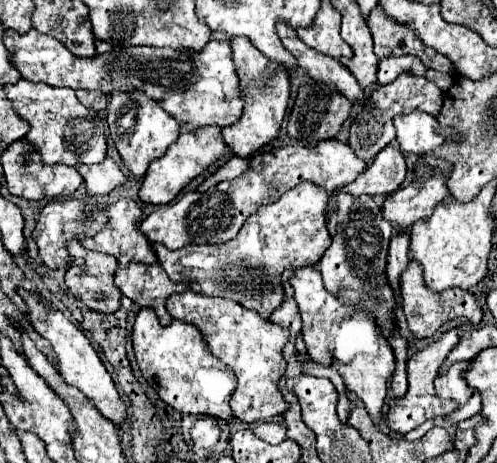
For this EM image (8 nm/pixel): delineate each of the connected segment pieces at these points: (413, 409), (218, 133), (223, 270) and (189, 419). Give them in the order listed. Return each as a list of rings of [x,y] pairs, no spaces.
[[[452,328],[448,332],[444,332],[436,342],[432,342],[430,346],[418,350],[410,360],[408,360],[408,392],[404,398],[395,398],[389,403],[390,411],[387,414],[387,425],[395,432],[406,434],[410,430],[414,430],[416,426],[420,426],[426,418],[436,418],[436,416],[444,416],[450,414],[452,410],[456,410],[456,402],[452,400],[442,400],[436,396],[434,390],[434,378],[440,370],[440,366],[444,364],[446,356],[450,354],[450,350],[458,344],[460,336],[458,336],[458,328]]]
[[[188,124],[180,128],[178,140],[168,148],[168,152],[152,160],[144,178],[142,178],[142,188],[140,188],[140,200],[150,202],[150,204],[168,204],[176,198],[176,194],[196,176],[200,176],[210,164],[220,160],[226,154],[226,142],[222,138],[222,128],[220,126],[200,126],[190,130]]]
[[[302,182],[300,186],[288,190],[284,196],[280,196],[278,202],[272,202],[272,204],[260,206],[260,208],[258,208],[258,210],[256,210],[256,212],[244,222],[244,226],[242,226],[242,230],[238,232],[238,236],[232,238],[232,240],[228,240],[228,242],[222,242],[222,244],[204,244],[204,246],[196,246],[196,244],[192,244],[192,246],[184,246],[184,248],[180,248],[180,250],[176,250],[176,252],[174,252],[174,250],[168,250],[166,246],[162,246],[162,250],[160,250],[160,266],[166,270],[166,274],[168,274],[170,280],[174,280],[174,282],[192,282],[190,288],[196,290],[196,292],[202,292],[202,294],[216,294],[216,296],[224,296],[224,298],[232,298],[232,300],[240,302],[244,308],[258,310],[264,318],[268,318],[268,316],[280,306],[280,300],[282,300],[282,296],[284,296],[282,280],[280,280],[282,272],[284,272],[284,270],[296,270],[296,268],[304,268],[304,266],[314,266],[314,264],[318,264],[318,260],[322,258],[324,250],[330,246],[330,234],[328,234],[328,228],[326,228],[326,224],[328,224],[326,220],[328,220],[328,202],[330,202],[330,198],[332,198],[336,192],[340,192],[340,190],[328,192],[328,190],[324,190],[322,186],[314,186],[312,182]]]
[[[190,414],[190,416],[184,416],[182,418],[182,434],[184,434],[184,440],[188,442],[188,446],[192,446],[192,440],[190,440],[190,428],[196,420],[200,420],[202,414]]]

